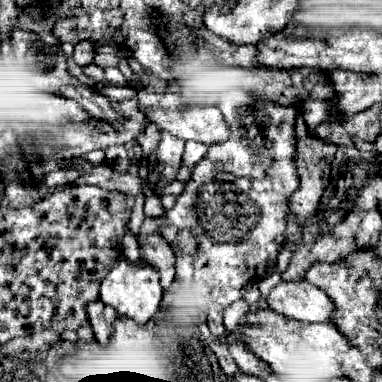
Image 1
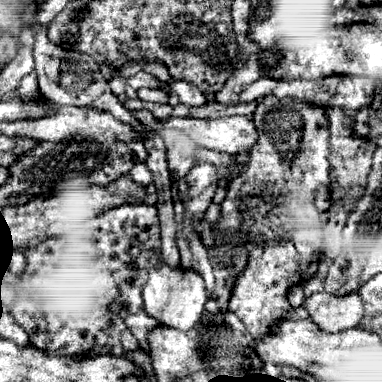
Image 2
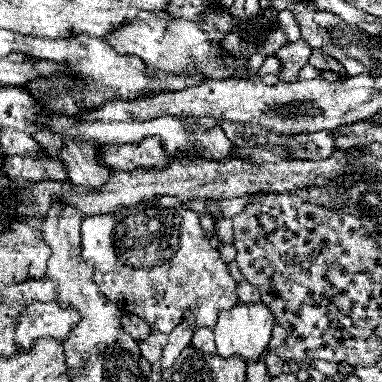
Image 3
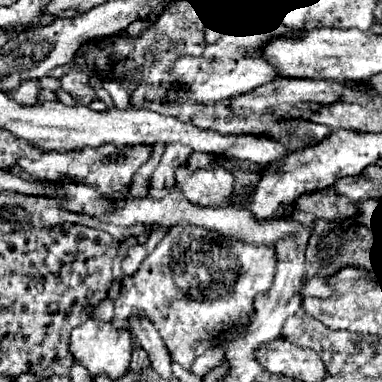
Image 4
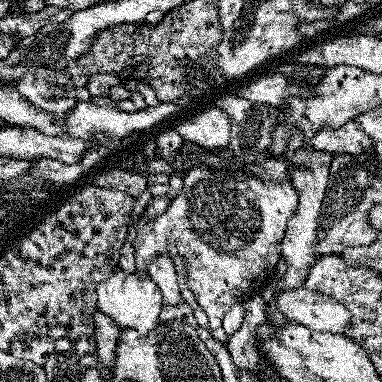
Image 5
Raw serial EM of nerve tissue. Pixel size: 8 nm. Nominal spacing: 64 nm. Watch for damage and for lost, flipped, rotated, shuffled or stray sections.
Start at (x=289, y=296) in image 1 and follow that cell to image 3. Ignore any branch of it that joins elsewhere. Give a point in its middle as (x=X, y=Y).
(x=45, y=320)

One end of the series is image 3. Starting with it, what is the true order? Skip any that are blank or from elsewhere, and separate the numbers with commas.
3, 4, 5, 1, 2

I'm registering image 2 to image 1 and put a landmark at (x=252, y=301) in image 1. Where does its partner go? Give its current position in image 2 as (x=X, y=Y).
(x=296, y=310)

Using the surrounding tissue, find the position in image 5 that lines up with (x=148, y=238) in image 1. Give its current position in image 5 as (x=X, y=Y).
(x=145, y=240)

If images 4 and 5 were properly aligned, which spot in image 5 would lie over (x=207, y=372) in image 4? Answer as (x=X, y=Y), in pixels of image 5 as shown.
(x=239, y=326)

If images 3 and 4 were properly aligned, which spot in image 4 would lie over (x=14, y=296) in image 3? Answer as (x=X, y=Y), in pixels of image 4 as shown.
(x=331, y=342)

